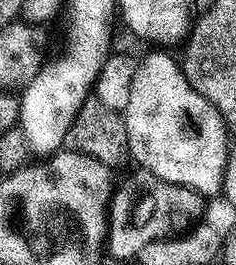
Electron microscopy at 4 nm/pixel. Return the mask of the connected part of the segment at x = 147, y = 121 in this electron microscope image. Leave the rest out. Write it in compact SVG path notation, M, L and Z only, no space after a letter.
M149 54L146 58L138 57L135 62L135 70L132 73L132 81L130 86L130 102L127 113L123 118L123 141L125 144L125 154L132 160L134 167L138 171L142 170L143 173L149 177L153 182L166 182L167 184L179 184L183 188L197 188L199 190L212 191L217 184L217 167L219 165L218 155L213 155L213 126L215 127L215 119L211 112L211 104L207 104L207 100L199 94L191 86L190 81L184 75L182 67L177 65L168 58L157 54Z

